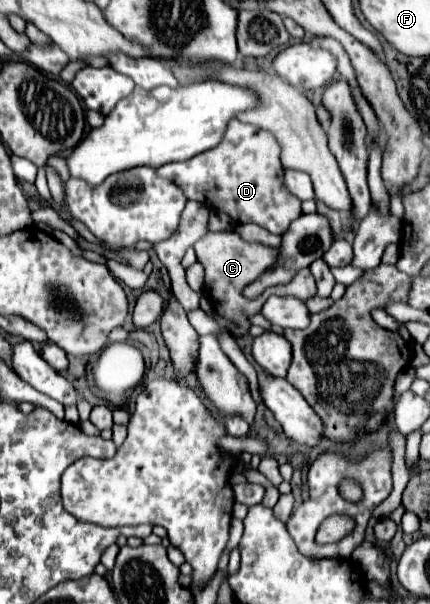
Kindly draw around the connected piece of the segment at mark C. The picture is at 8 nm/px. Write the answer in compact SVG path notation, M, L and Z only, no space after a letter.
M209 232L207 236L203 236L201 240L195 242L197 262L203 264L203 268L205 268L205 294L211 300L215 314L231 322L229 330L231 330L233 336L247 334L249 316L259 314L263 302L271 294L279 294L279 296L291 294L291 296L297 296L301 300L309 300L309 298L313 298L317 294L315 279L310 269L304 268L297 273L298 280L297 276L295 276L289 284L267 288L255 300L245 298L243 288L247 284L251 284L255 278L259 278L259 262L265 262L265 250L275 250L275 248L267 248L263 244L257 244L257 242L245 242L245 240L241 240L241 236L237 232Z

